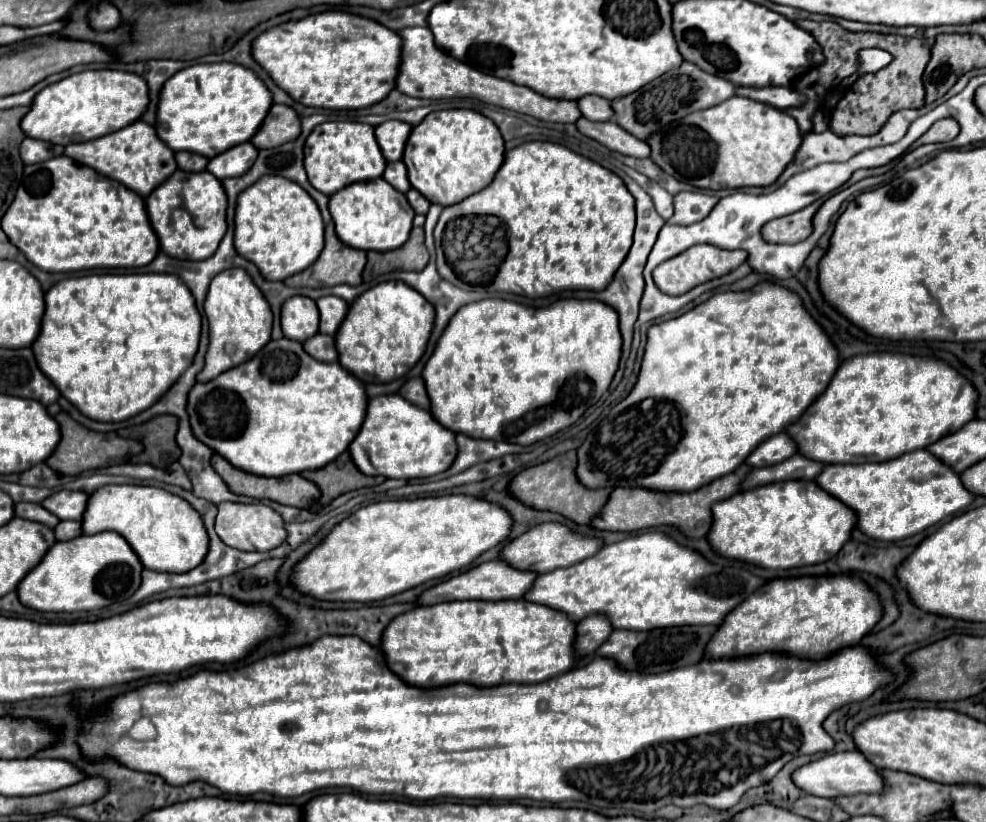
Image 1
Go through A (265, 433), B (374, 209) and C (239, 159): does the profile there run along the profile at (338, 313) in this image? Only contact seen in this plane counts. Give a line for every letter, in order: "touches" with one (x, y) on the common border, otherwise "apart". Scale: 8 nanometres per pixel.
A: apart
B: apart
C: apart

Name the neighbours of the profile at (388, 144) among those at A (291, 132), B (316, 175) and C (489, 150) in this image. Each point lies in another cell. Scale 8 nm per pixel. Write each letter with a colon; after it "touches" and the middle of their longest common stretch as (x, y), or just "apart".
A: apart
B: touches (378, 144)
C: touches (406, 142)

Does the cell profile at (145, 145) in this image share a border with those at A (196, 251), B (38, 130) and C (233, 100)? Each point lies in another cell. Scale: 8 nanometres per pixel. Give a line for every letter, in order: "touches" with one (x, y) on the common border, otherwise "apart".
A: touches (161, 184)
B: touches (101, 136)
C: touches (163, 140)

